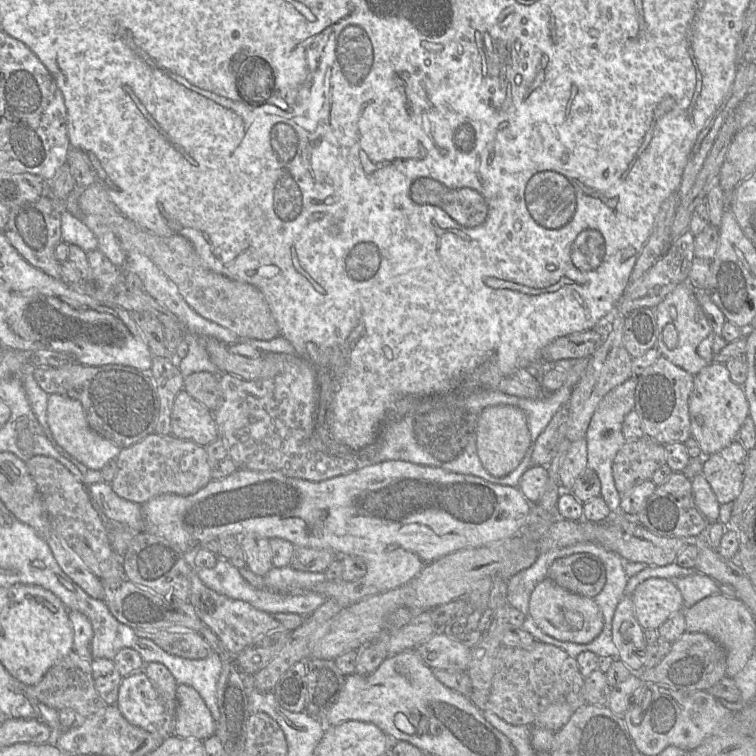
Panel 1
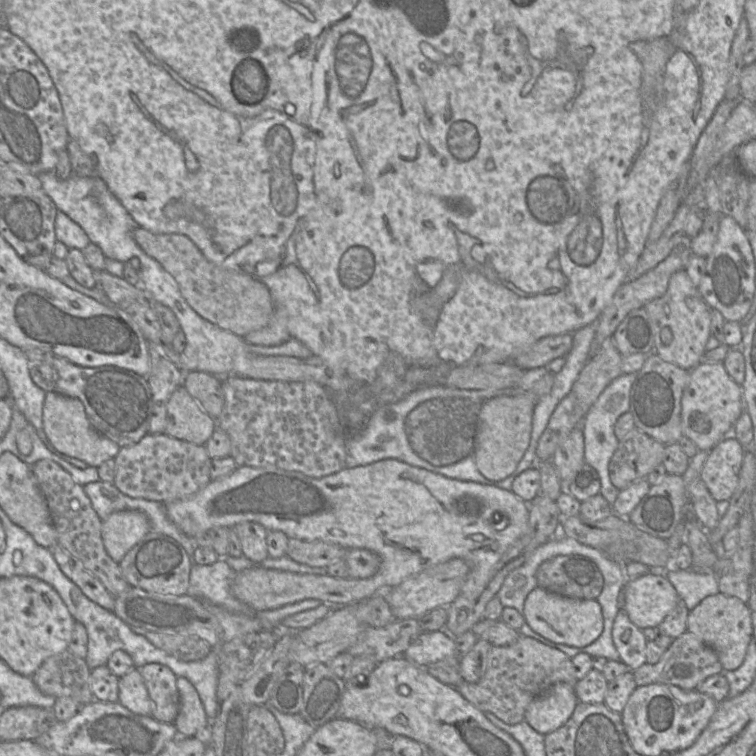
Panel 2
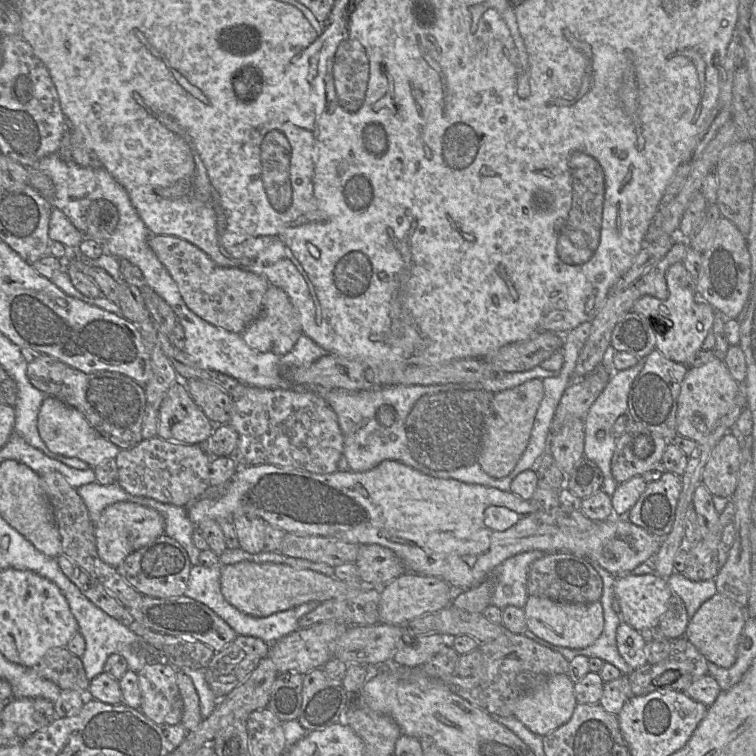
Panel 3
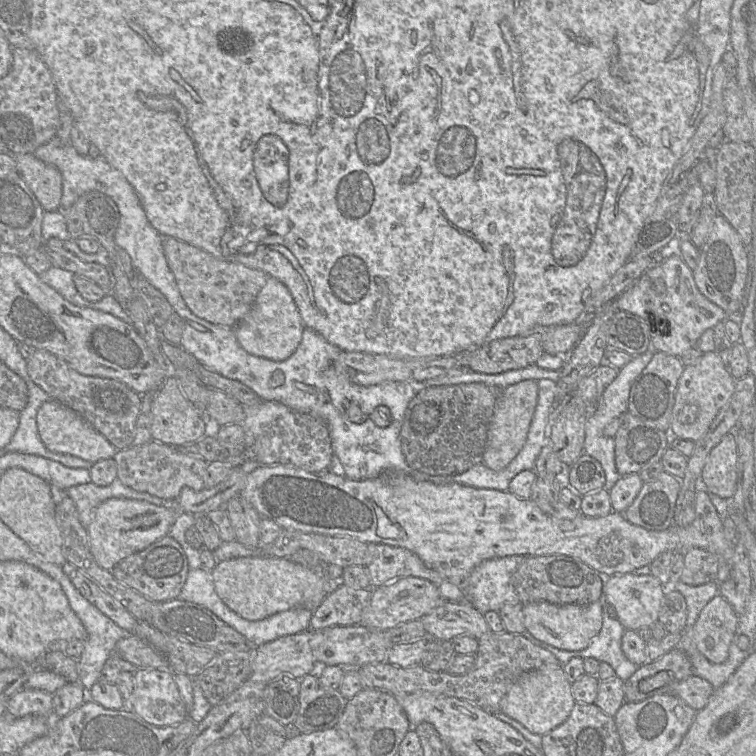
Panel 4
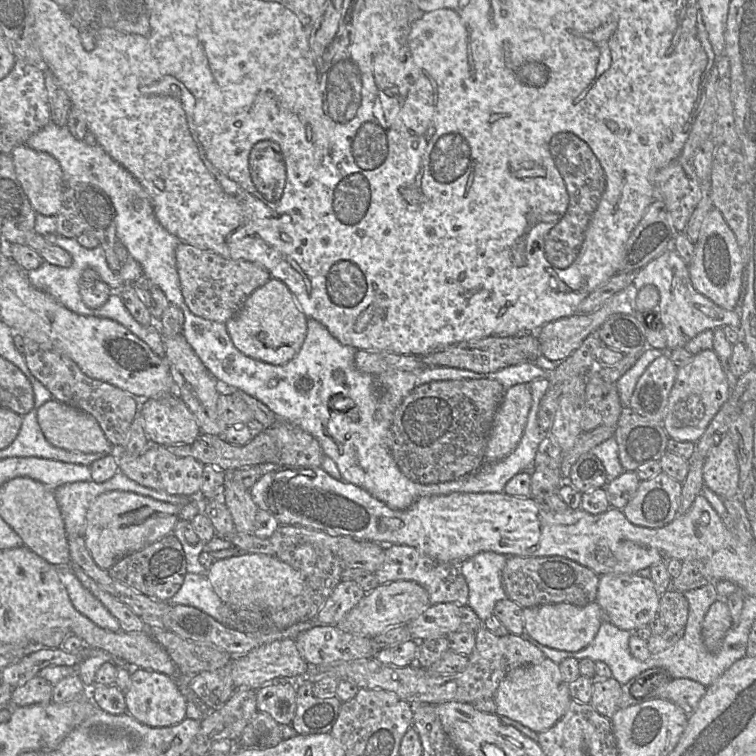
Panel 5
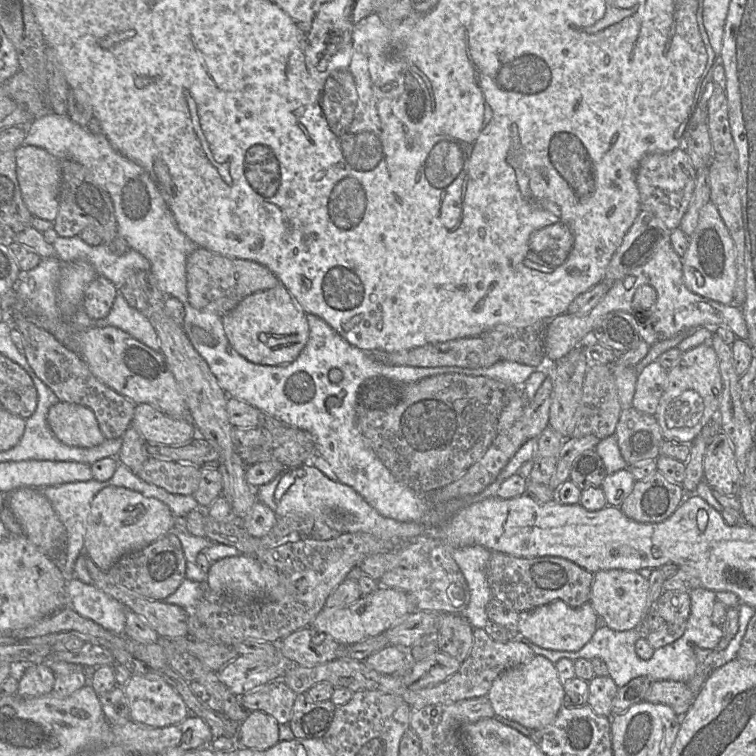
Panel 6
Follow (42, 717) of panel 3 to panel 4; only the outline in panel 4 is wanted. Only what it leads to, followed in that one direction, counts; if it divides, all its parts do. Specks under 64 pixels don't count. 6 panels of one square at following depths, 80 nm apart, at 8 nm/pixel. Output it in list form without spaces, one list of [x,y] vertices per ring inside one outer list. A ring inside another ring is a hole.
[[[22,688],[9,697],[6,710],[16,718],[30,714],[54,716],[53,694],[40,689]]]

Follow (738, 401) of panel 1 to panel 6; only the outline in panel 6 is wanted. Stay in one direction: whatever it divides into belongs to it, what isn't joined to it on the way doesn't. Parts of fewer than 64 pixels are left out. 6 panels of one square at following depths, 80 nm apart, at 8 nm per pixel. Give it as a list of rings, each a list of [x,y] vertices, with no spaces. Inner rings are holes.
[[[701,344],[683,352],[678,364],[668,370],[665,389],[654,415],[664,439],[692,443],[703,428],[716,418],[722,390],[719,360],[711,344]]]

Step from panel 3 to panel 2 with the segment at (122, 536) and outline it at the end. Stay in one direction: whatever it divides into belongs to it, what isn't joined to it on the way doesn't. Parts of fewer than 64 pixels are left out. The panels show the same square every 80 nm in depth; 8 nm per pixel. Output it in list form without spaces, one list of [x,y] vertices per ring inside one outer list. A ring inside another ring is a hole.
[[[136,510],[113,512],[101,526],[105,550],[118,564],[148,532],[150,525],[146,515]]]

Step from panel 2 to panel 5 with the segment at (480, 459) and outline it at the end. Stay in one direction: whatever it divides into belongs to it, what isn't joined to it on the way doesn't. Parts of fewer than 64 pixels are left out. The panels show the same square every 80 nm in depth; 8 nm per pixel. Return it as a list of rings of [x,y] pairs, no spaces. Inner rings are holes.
[[[529,384],[506,389],[488,438],[485,463],[501,461],[514,451],[523,436],[531,405]]]

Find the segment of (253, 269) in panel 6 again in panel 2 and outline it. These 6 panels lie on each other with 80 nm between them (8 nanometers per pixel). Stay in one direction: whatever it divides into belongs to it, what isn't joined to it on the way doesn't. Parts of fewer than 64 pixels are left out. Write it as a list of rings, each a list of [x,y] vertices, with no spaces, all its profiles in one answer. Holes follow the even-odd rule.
[[[136,227],[132,236],[139,247],[174,278],[186,302],[205,320],[242,338],[268,325],[274,311],[273,300],[262,282],[250,275],[217,267],[183,234],[155,234]]]

